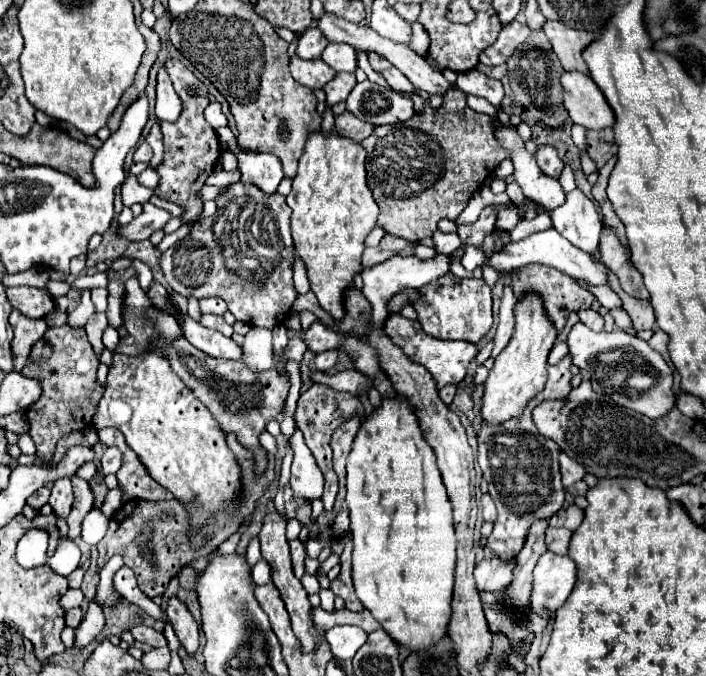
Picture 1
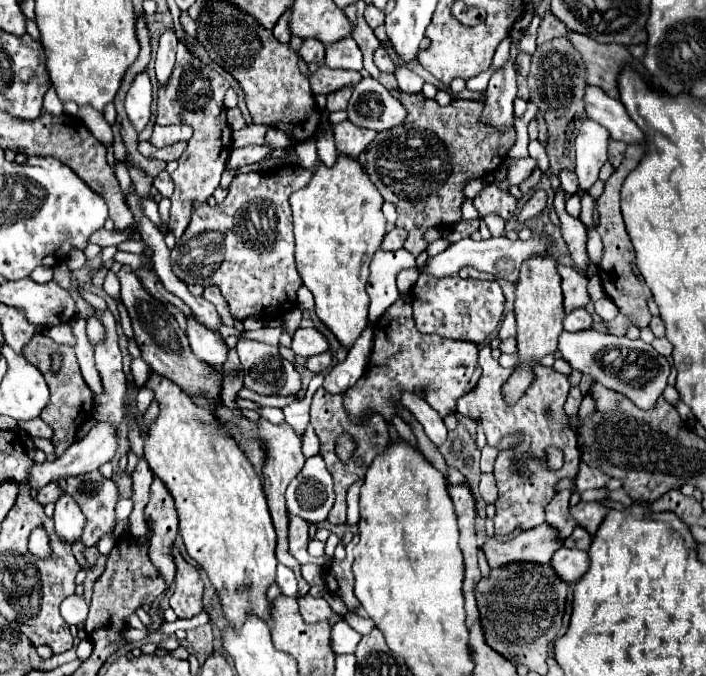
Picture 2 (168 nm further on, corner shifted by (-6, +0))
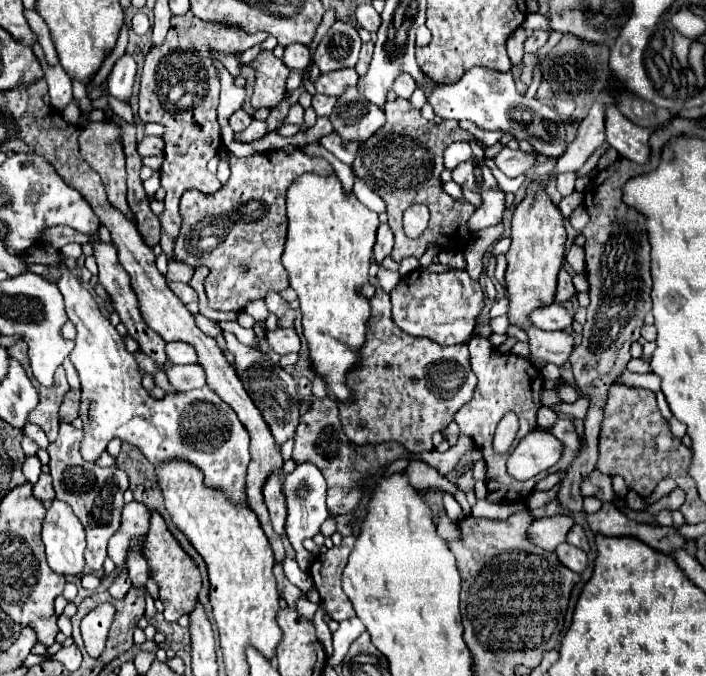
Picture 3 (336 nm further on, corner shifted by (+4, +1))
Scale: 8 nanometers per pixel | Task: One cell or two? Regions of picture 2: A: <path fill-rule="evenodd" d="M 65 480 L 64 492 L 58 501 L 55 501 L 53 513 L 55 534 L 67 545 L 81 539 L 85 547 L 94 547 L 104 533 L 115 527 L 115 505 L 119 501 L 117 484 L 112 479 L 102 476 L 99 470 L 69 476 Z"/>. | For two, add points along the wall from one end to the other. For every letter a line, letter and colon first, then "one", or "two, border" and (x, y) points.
A: two, border (64, 492), (73, 498), (84, 515), (85, 523), (81, 532), (81, 538)

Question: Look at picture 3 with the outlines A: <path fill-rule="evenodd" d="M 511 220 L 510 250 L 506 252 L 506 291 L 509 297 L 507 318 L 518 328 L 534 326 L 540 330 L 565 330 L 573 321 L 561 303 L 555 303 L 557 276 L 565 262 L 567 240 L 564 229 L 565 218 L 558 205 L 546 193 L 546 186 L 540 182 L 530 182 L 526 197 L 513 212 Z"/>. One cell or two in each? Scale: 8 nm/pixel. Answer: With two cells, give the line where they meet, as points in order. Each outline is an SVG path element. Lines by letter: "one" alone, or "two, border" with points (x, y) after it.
A: two, border (554, 303), (536, 308), (528, 317), (532, 325)

